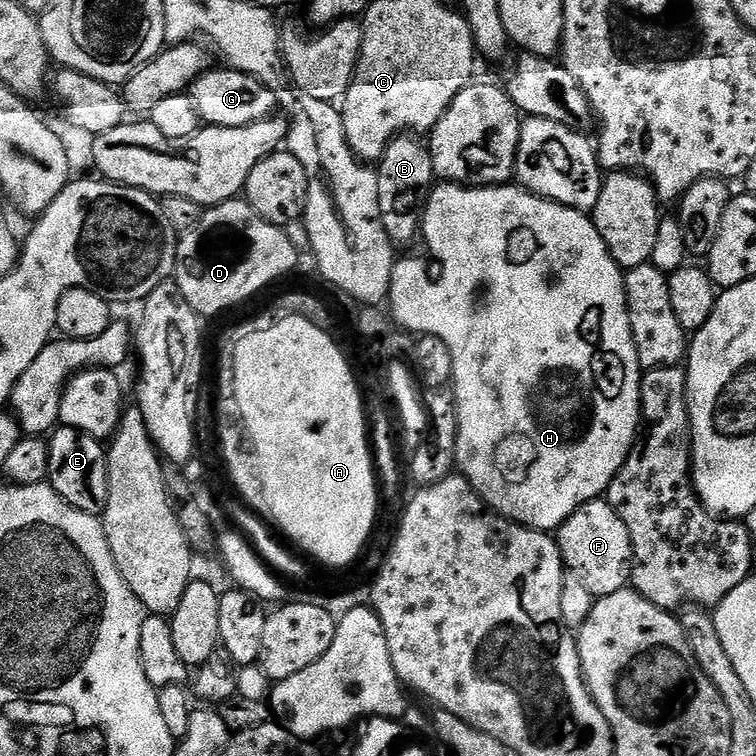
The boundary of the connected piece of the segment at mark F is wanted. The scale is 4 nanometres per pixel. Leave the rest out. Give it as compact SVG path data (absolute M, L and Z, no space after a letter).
M607 499L592 500L579 508L558 529L558 543L565 569L582 582L594 598L609 596L629 587L633 565L630 530L626 530L626 522L618 518Z

